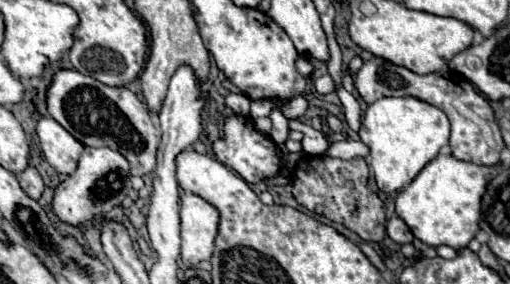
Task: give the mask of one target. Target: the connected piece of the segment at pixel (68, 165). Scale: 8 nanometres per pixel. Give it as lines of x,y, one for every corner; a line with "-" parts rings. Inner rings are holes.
49,116
39,118
35,130
41,142
45,160
53,168
57,168
59,174
71,174
77,168
77,158
85,146
77,142
61,124
57,124

